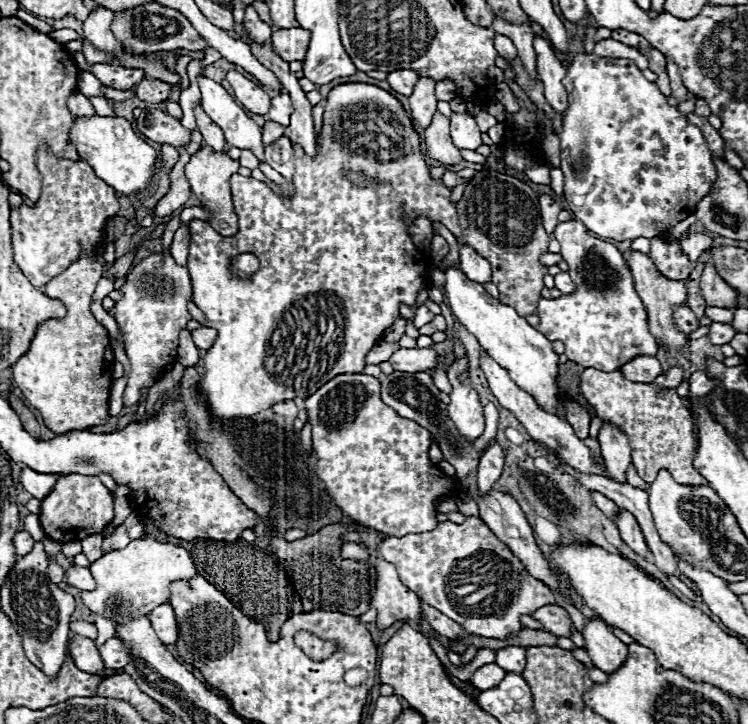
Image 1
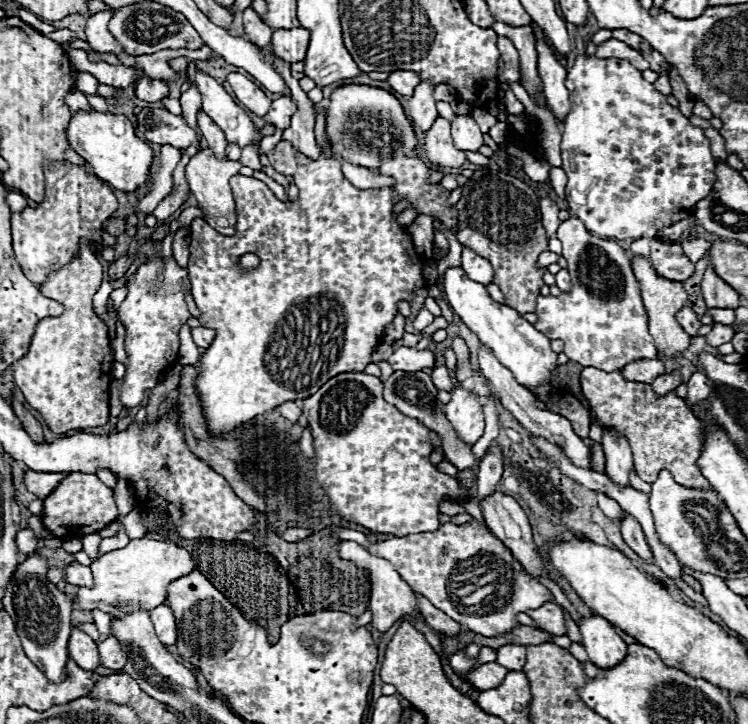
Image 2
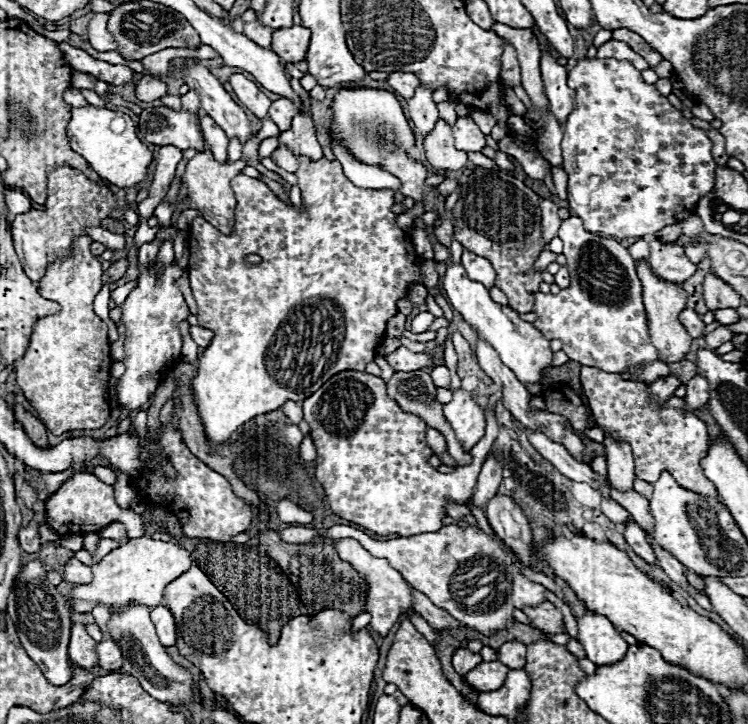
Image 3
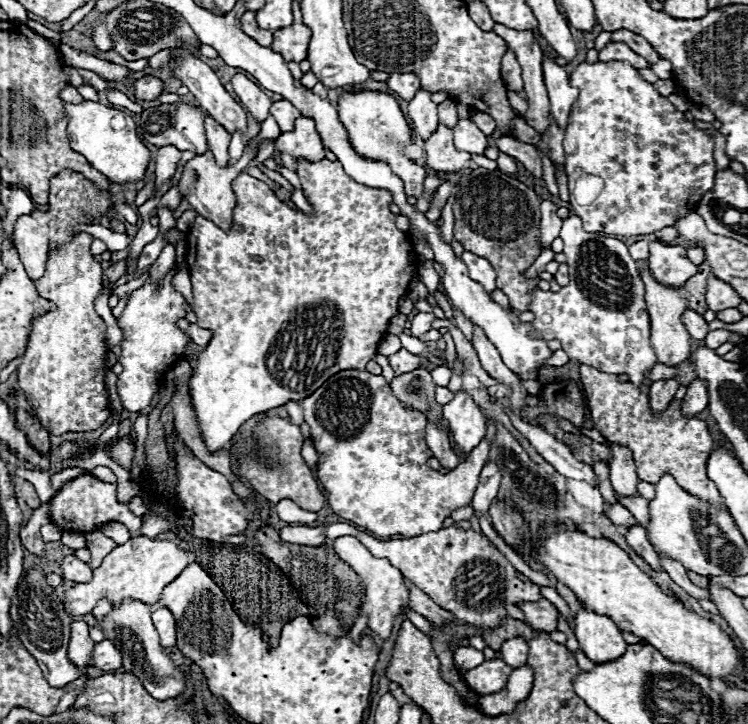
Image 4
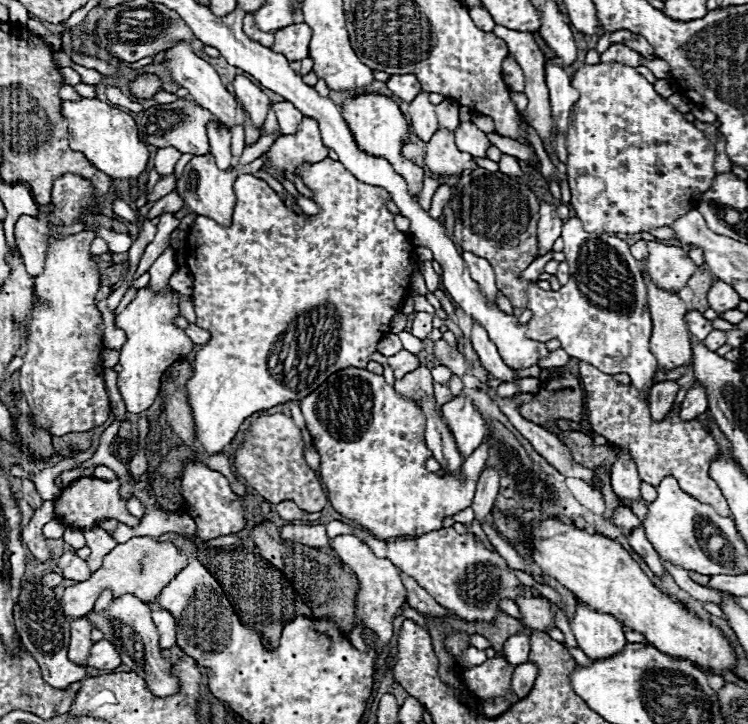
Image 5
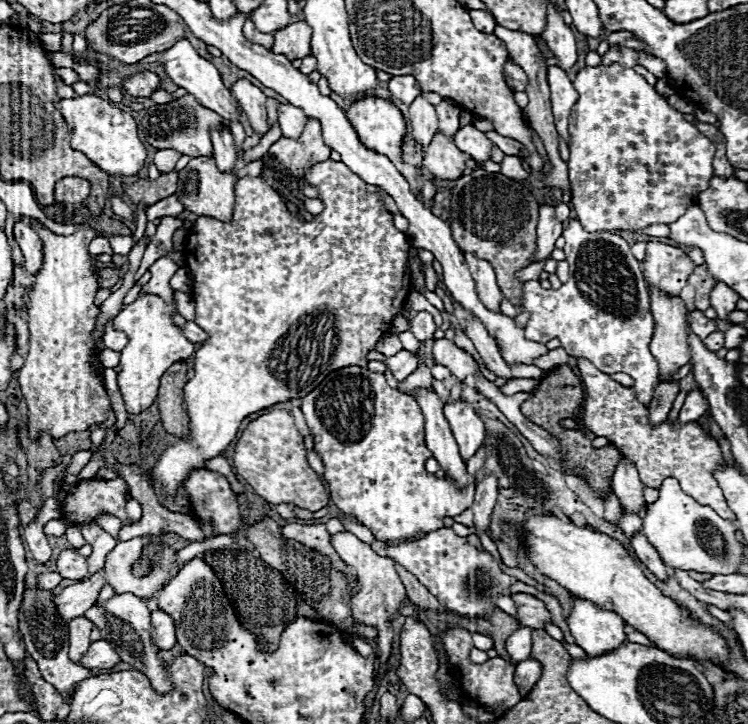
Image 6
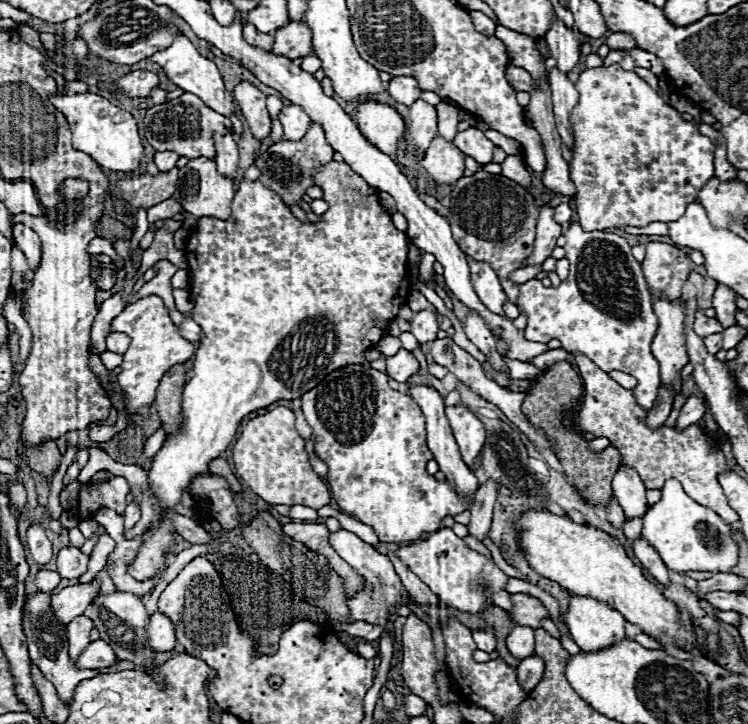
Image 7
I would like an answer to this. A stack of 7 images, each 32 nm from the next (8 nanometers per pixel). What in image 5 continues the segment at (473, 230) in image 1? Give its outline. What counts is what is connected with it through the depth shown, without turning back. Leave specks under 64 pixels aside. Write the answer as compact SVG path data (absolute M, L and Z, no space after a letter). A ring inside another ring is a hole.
M484 168L472 170L472 182L452 198L454 210L454 242L462 246L464 252L472 252L486 258L496 272L498 290L512 302L514 308L526 308L526 286L528 282L520 278L520 272L528 268L538 256L538 208L540 202L534 192L518 182L510 180L502 172L486 172Z

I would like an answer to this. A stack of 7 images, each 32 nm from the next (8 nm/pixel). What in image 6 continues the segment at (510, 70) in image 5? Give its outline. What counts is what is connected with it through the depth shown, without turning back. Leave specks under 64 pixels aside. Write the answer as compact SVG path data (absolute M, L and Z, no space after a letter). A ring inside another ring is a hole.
M512 60L504 64L504 78L506 78L508 86L512 86L516 92L526 90L528 76L526 76L526 72L522 72L522 68L520 68L520 66L516 66Z

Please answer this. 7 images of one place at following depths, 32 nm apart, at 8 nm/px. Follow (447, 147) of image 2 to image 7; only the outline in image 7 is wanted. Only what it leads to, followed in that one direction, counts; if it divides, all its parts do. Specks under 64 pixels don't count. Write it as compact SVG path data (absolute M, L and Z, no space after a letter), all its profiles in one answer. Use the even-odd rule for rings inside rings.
M436 136L426 150L420 166L428 172L430 184L454 186L464 176L464 154L448 144L442 136Z

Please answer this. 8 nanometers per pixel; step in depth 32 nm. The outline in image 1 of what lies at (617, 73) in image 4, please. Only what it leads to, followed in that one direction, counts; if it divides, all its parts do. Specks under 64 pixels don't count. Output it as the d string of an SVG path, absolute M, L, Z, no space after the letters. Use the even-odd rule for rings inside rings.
M576 54L564 78L564 86L570 102L560 132L560 168L566 178L564 198L572 214L590 232L612 240L654 238L694 214L696 202L710 192L716 180L712 152L708 150L702 130L690 124L676 106L670 106L666 96L654 82L642 76L636 64L622 58Z

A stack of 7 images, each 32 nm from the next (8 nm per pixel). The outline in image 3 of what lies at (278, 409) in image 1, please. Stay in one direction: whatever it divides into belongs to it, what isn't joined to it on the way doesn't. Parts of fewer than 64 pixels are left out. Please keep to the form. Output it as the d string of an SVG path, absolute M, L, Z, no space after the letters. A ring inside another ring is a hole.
M286 402L284 406L282 406L282 410L286 412L286 416L288 416L288 420L292 422L292 424L300 424L300 420L302 420L302 406L298 406L296 402Z

